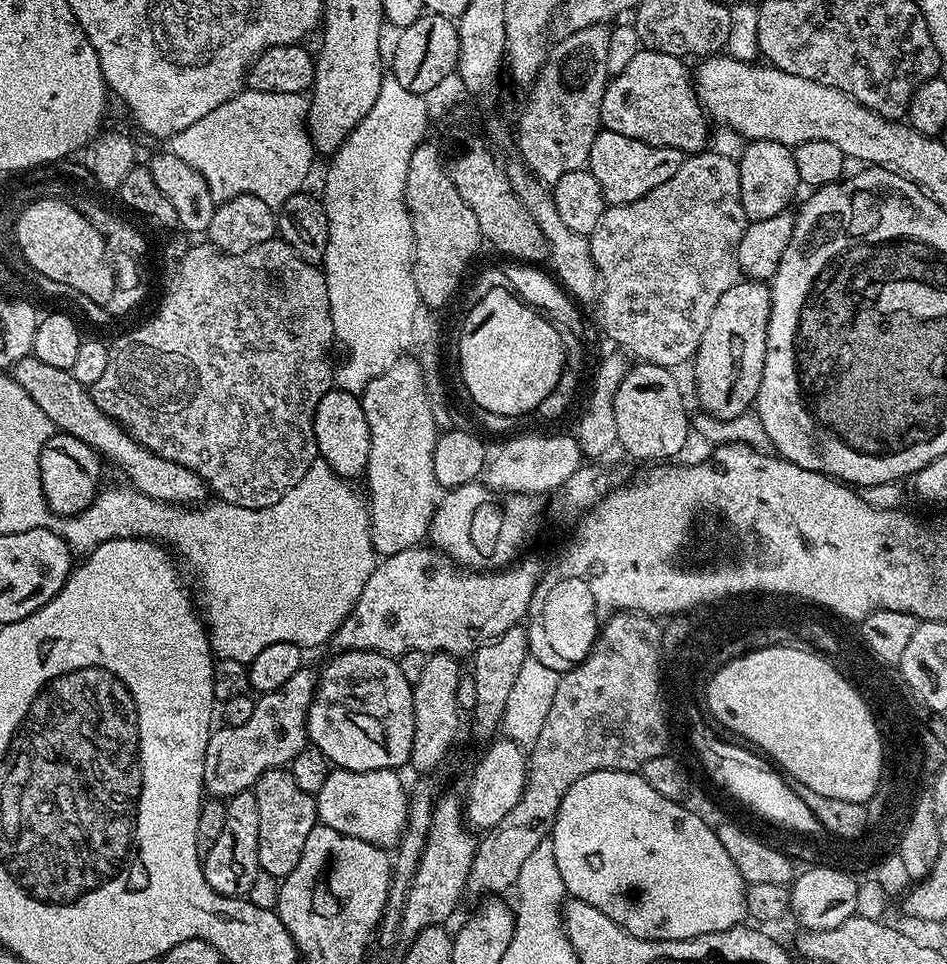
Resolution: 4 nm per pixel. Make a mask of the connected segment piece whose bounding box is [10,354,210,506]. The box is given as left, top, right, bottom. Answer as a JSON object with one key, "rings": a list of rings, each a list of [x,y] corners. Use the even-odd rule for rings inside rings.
{"rings":[[[29,354],[12,365],[10,375],[18,382],[18,386],[22,386],[22,390],[26,390],[26,394],[30,394],[30,398],[34,398],[34,402],[38,402],[38,406],[42,406],[42,414],[46,414],[46,418],[50,418],[53,429],[59,430],[65,436],[73,436],[86,442],[86,446],[94,449],[107,463],[109,460],[114,467],[121,468],[132,479],[129,480],[131,487],[138,489],[143,496],[149,496],[167,504],[196,506],[205,499],[204,495],[209,495],[208,485],[201,476],[194,474],[194,470],[186,470],[186,466],[178,466],[178,462],[170,462],[166,458],[146,450],[146,446],[138,443],[122,425],[111,420],[102,410],[98,410],[91,391],[82,382],[78,382],[78,378],[74,378],[69,369],[49,366],[47,362],[42,362],[36,356]]]}

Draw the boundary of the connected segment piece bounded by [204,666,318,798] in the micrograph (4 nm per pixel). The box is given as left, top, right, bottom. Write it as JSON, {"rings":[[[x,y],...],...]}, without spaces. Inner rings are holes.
{"rings":[[[305,666],[289,678],[278,690],[265,692],[256,700],[250,722],[242,726],[220,726],[206,742],[204,791],[212,798],[227,798],[255,789],[258,778],[271,768],[291,765],[294,754],[309,747],[308,708],[316,695],[315,671]]]}

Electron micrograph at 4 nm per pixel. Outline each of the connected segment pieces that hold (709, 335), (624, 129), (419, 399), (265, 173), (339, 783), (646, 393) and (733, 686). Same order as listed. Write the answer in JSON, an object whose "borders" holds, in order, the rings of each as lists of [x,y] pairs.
{"borders":[[[[747,278],[737,279],[736,284],[730,286],[730,290],[722,294],[722,298],[718,298],[718,306],[714,306],[714,311],[710,314],[706,334],[702,334],[702,342],[698,342],[698,350],[691,365],[692,376],[696,379],[696,400],[705,413],[720,420],[734,419],[747,413],[755,405],[766,362],[766,338],[771,305],[771,287],[767,283]]],[[[641,47],[634,58],[630,58],[626,70],[615,73],[609,79],[606,90],[602,94],[600,122],[607,131],[614,134],[626,134],[626,138],[638,138],[638,142],[646,142],[650,146],[670,146],[674,150],[682,150],[686,154],[703,152],[710,144],[709,117],[700,99],[696,97],[696,86],[693,73],[679,56],[662,54],[646,47]]],[[[401,358],[394,362],[394,366],[390,366],[390,370],[386,370],[382,374],[378,374],[378,378],[374,378],[370,382],[370,386],[366,386],[366,390],[359,393],[360,411],[362,413],[362,424],[366,429],[366,476],[368,472],[368,496],[366,507],[368,509],[368,527],[372,530],[372,548],[376,551],[377,557],[383,558],[390,554],[398,554],[398,550],[410,550],[411,548],[423,545],[426,537],[429,535],[432,519],[436,513],[436,505],[442,499],[442,489],[438,478],[434,478],[434,446],[436,445],[436,437],[438,429],[434,422],[434,414],[430,414],[430,406],[428,405],[428,395],[426,394],[426,382],[424,375],[420,369],[419,359]]],[[[241,90],[234,98],[222,102],[218,110],[210,110],[206,118],[198,118],[198,122],[171,136],[170,150],[206,178],[206,186],[210,186],[210,194],[216,201],[250,194],[254,198],[262,198],[262,202],[273,210],[279,209],[286,198],[305,187],[304,183],[312,172],[314,149],[312,139],[308,137],[308,101],[309,97],[303,92],[270,94]]],[[[345,768],[329,771],[322,790],[316,798],[316,819],[350,838],[362,838],[385,850],[395,849],[399,844],[408,821],[408,793],[400,781],[399,771],[383,768],[355,772]]],[[[636,362],[625,371],[614,394],[616,443],[636,460],[668,462],[688,444],[690,413],[684,409],[684,396],[673,369]]],[[[783,648],[781,652],[756,652],[748,655],[748,660],[735,660],[732,668],[718,670],[718,675],[710,682],[710,706],[707,711],[720,723],[721,729],[736,732],[741,741],[749,745],[757,744],[752,746],[759,749],[777,769],[787,773],[795,783],[810,786],[810,790],[815,790],[817,794],[826,794],[826,798],[842,798],[846,802],[863,804],[871,799],[882,783],[876,776],[876,768],[884,772],[886,764],[880,760],[880,744],[876,744],[876,727],[872,725],[872,720],[868,720],[868,711],[864,704],[860,704],[858,693],[852,692],[851,686],[844,684],[843,678],[836,676],[834,668],[828,668],[828,663],[816,660],[816,656],[804,652],[788,652]]]]}

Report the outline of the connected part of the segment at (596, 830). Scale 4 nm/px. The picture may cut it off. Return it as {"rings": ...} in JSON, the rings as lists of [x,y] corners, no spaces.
{"rings":[[[599,768],[594,774],[586,774],[582,778],[578,778],[578,782],[574,782],[574,786],[570,786],[570,790],[566,790],[566,794],[558,806],[558,818],[552,827],[550,839],[554,846],[554,859],[558,861],[558,871],[562,874],[565,893],[571,899],[590,902],[590,906],[594,906],[594,910],[602,910],[602,914],[606,914],[606,918],[614,918],[614,922],[618,926],[622,926],[627,932],[638,938],[685,940],[694,938],[698,934],[710,934],[718,930],[737,927],[743,921],[740,919],[745,919],[746,885],[738,866],[734,866],[734,862],[730,862],[730,854],[726,854],[725,848],[722,847],[716,829],[702,822],[702,819],[691,813],[681,801],[662,798],[662,794],[658,794],[658,790],[654,790],[654,786],[650,786],[650,782],[646,782],[639,771],[615,772]]]}

